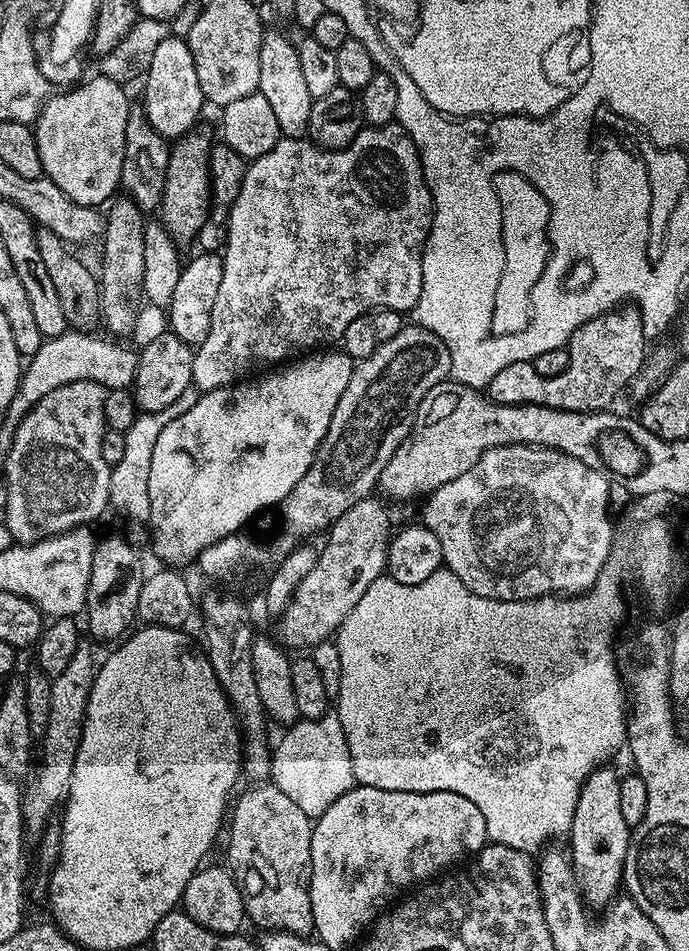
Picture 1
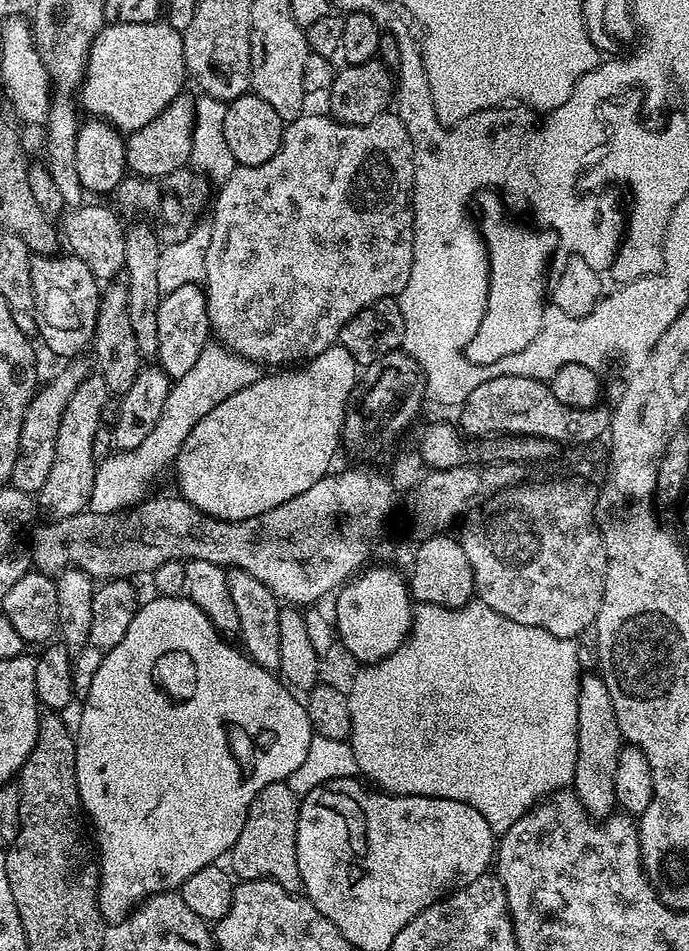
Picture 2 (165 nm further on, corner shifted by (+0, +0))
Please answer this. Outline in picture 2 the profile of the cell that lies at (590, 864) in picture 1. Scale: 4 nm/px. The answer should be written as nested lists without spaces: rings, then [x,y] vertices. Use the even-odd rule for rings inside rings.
[[[599,674],[581,675],[578,686],[578,762],[574,766],[570,788],[593,818],[613,815],[617,807],[614,773],[621,747],[618,718],[614,714],[614,702],[610,702],[610,690],[606,690],[606,682]]]

